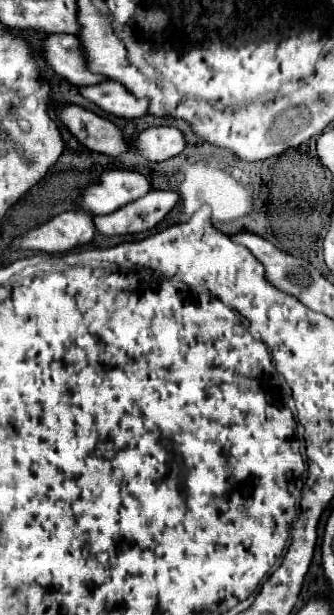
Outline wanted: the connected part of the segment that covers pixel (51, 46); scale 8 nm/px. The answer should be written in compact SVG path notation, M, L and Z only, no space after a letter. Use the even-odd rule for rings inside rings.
M66 33L46 35L42 41L42 57L56 75L60 75L72 85L80 87L104 81L102 75L94 75L84 67L82 47L76 35L66 35Z

